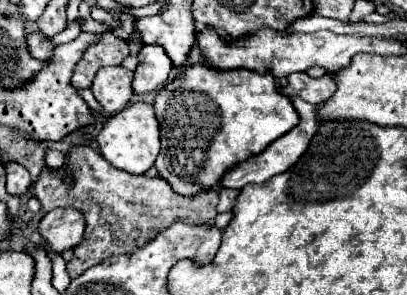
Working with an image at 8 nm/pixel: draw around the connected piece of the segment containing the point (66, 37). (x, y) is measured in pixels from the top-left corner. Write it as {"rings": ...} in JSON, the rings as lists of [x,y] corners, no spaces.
{"rings":[[[74,21],[74,23],[68,25],[60,35],[54,35],[54,37],[52,37],[52,43],[56,43],[56,45],[68,43],[68,41],[74,41],[78,35],[80,35],[80,25],[78,25],[78,21]]]}

